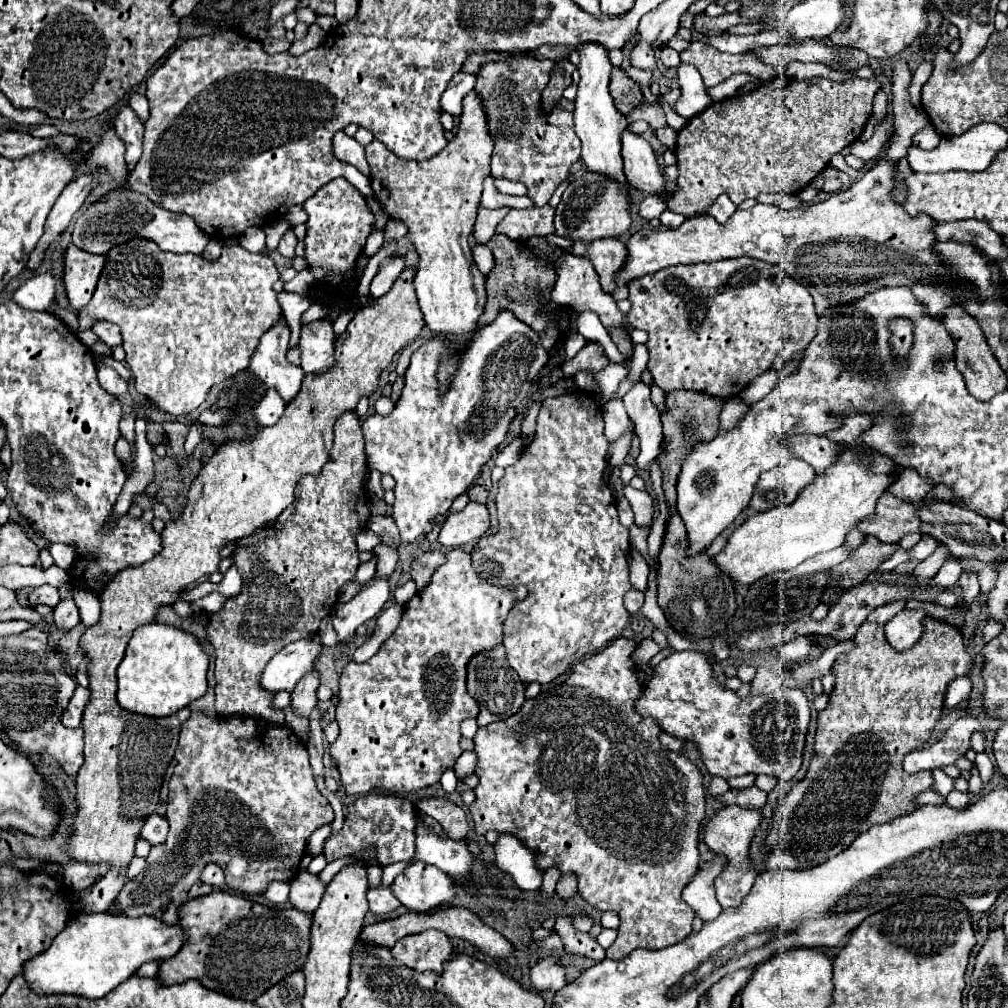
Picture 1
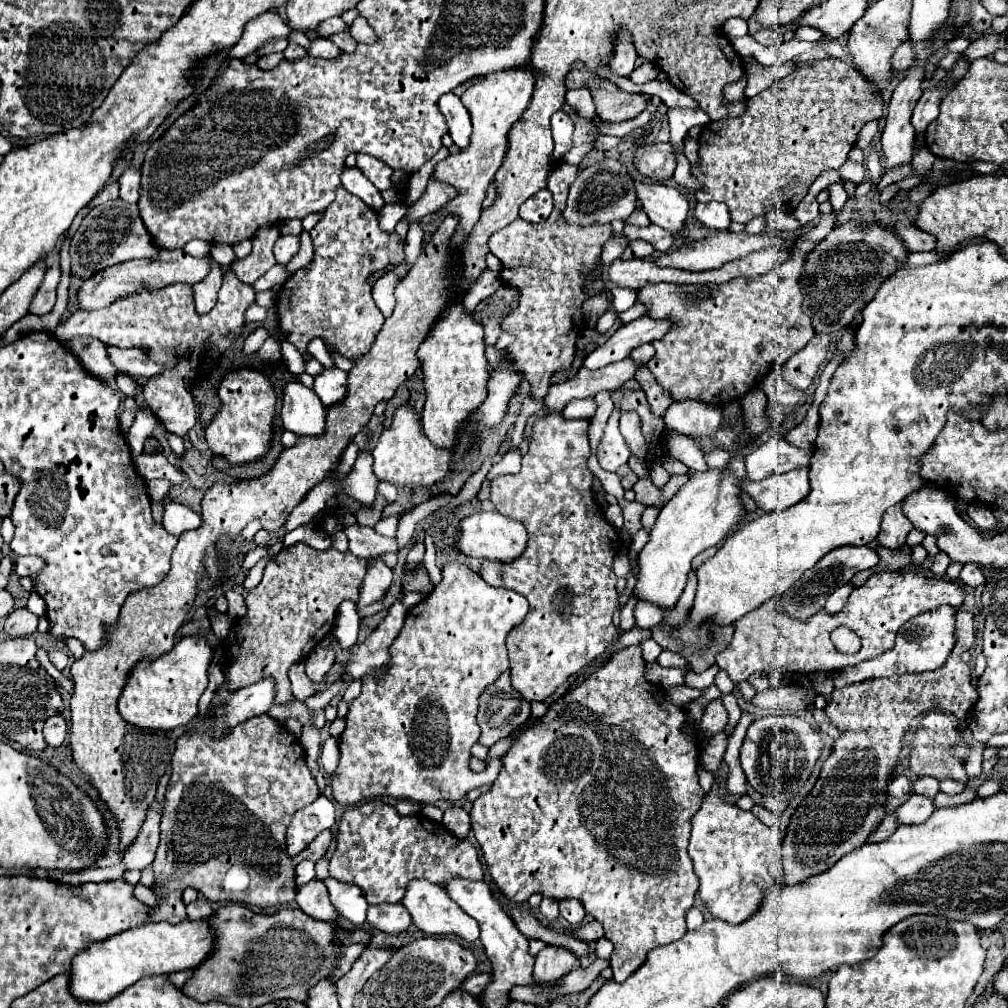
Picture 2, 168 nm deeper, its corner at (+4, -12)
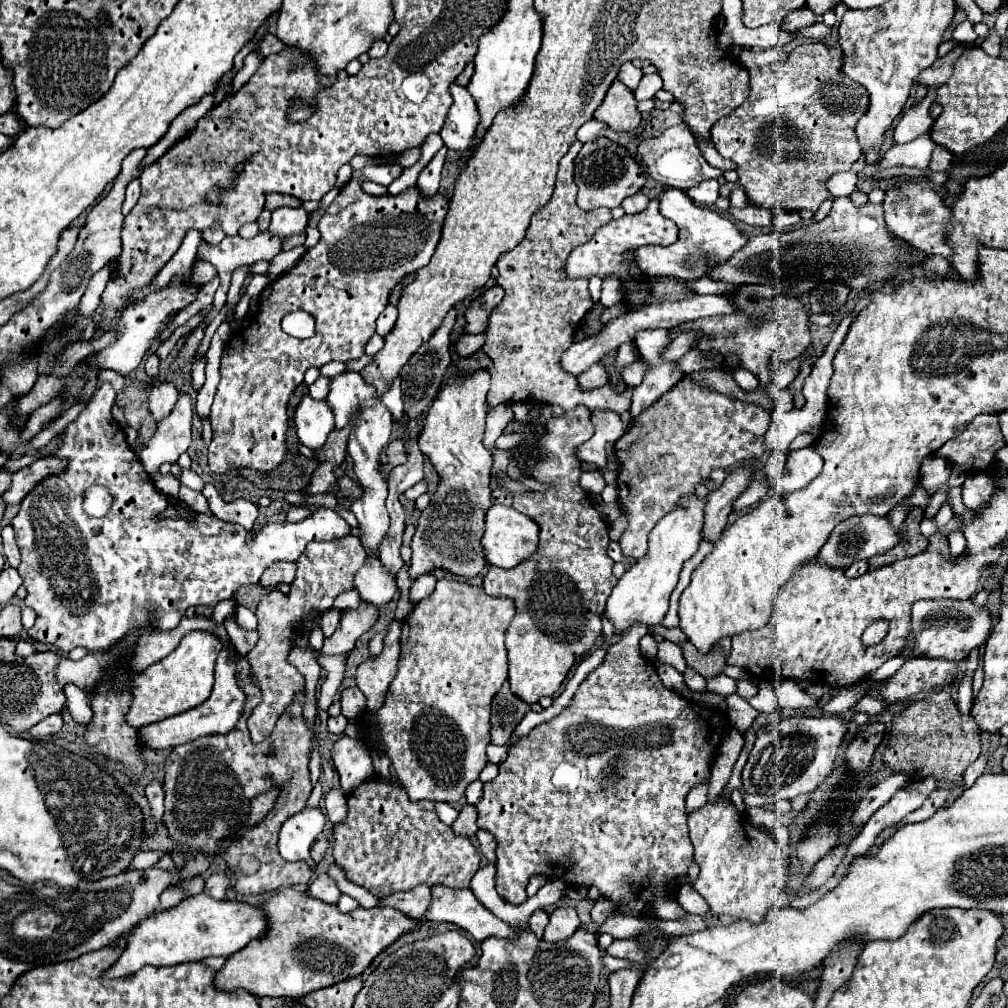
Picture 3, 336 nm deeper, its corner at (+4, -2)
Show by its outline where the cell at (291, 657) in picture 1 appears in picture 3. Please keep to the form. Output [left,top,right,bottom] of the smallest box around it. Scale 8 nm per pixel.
[140,641,246,749]

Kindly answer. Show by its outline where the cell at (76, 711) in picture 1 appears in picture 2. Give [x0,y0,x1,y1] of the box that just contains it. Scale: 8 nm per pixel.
[44,715,68,747]

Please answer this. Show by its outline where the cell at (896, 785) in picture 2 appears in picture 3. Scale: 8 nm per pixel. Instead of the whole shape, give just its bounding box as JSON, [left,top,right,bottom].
[852,771,910,825]

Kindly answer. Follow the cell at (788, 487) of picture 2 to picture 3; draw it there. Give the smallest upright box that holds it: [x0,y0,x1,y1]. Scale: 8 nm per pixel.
[778,447,822,491]

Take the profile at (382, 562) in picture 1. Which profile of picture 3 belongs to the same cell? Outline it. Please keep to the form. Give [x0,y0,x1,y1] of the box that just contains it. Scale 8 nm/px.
[484,403,512,453]

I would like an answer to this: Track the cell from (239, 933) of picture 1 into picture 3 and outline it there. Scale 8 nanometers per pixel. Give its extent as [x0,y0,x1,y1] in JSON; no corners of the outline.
[214,887,418,997]

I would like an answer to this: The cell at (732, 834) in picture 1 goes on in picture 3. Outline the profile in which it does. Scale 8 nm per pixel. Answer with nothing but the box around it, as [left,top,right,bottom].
[688,797,792,923]

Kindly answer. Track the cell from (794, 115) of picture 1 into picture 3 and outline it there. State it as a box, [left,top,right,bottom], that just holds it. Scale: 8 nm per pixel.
[710,43,866,211]

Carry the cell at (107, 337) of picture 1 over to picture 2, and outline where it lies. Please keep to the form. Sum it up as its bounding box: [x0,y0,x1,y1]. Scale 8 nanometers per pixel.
[106,347,162,375]

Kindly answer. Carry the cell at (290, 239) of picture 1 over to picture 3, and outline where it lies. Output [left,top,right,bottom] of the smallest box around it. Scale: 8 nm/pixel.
[268,207,308,239]

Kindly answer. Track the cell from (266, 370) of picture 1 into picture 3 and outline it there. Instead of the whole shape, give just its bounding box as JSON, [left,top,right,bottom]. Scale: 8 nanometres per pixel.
[294,395,334,449]

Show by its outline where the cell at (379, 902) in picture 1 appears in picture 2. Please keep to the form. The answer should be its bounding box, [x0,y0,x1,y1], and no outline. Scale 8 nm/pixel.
[368,903,412,933]

